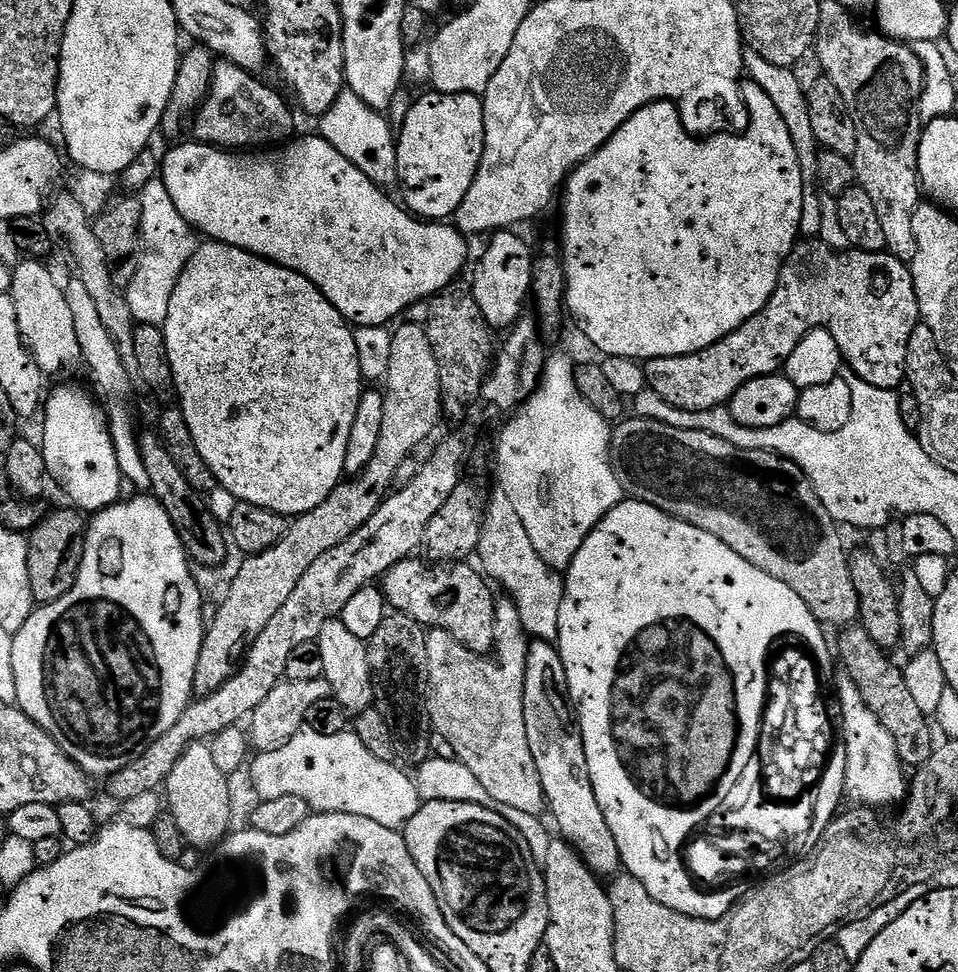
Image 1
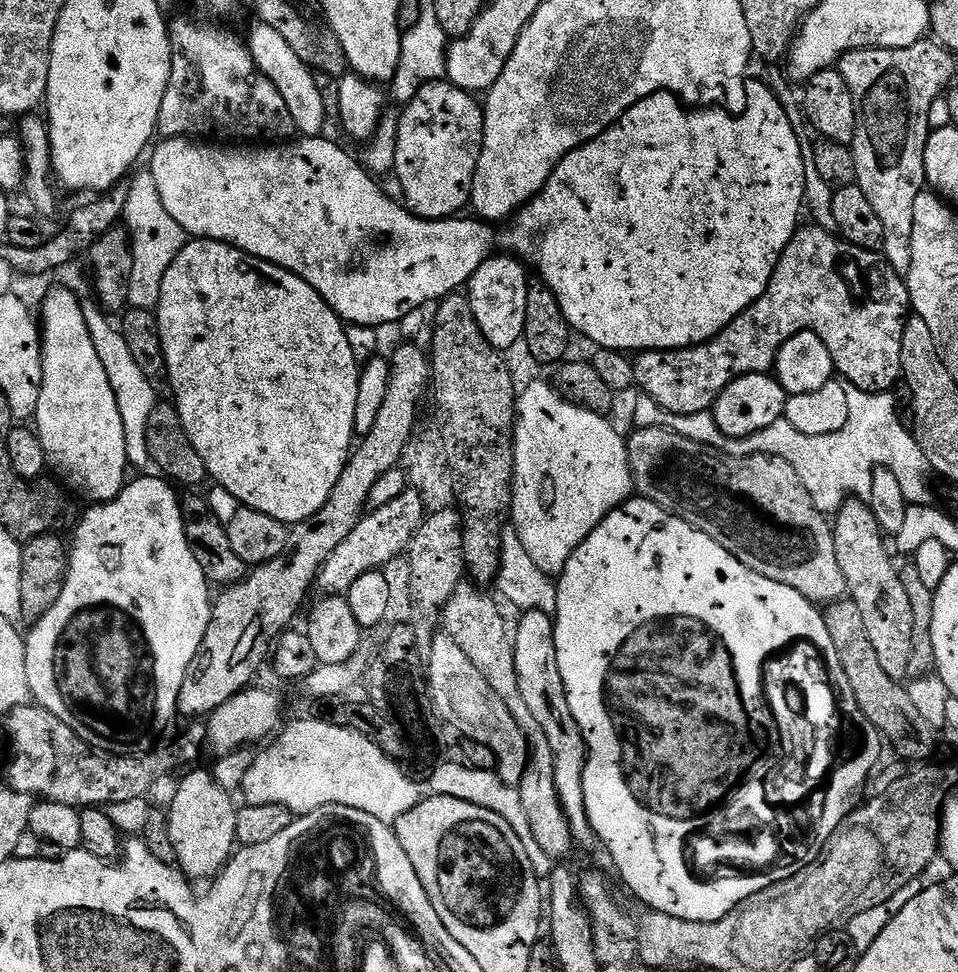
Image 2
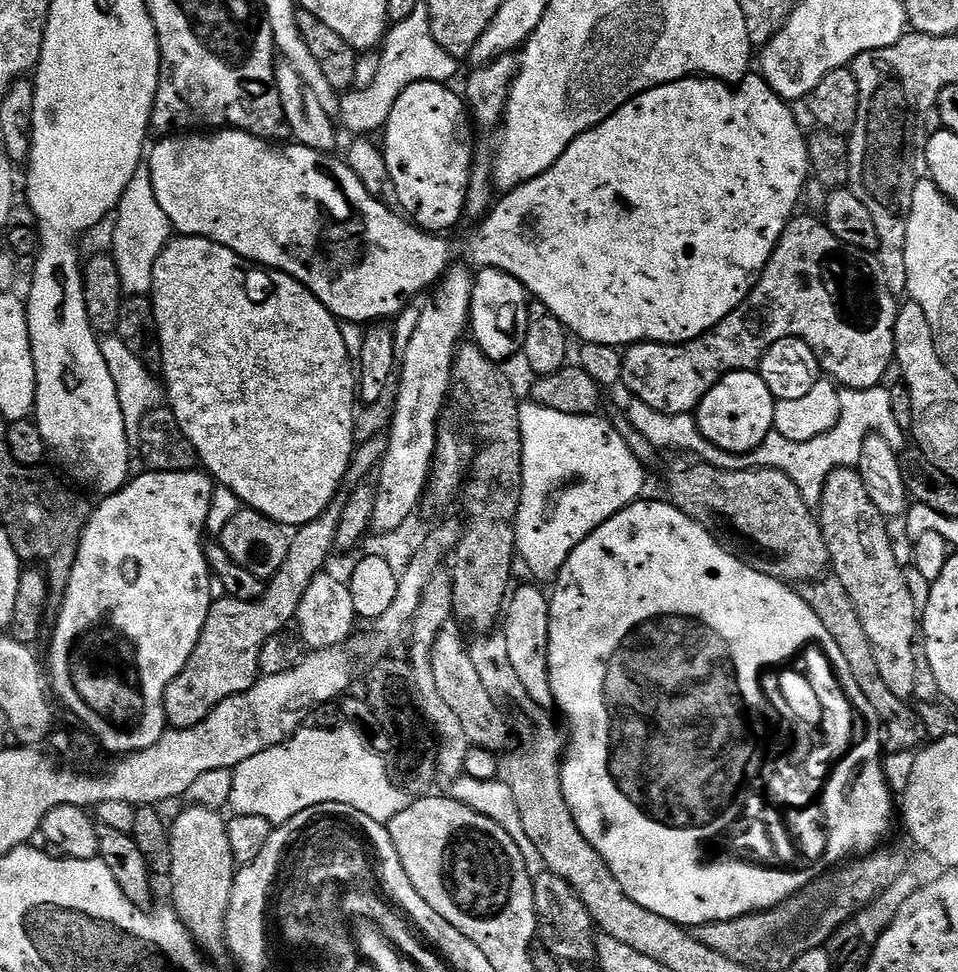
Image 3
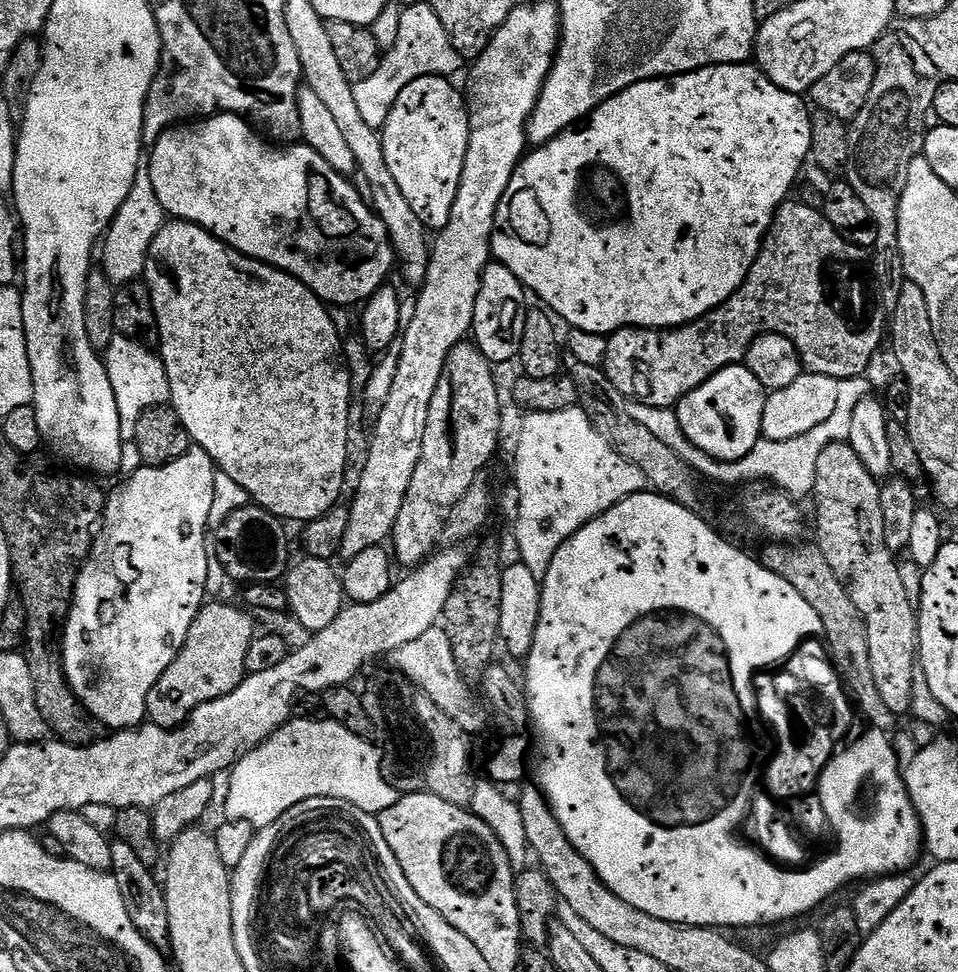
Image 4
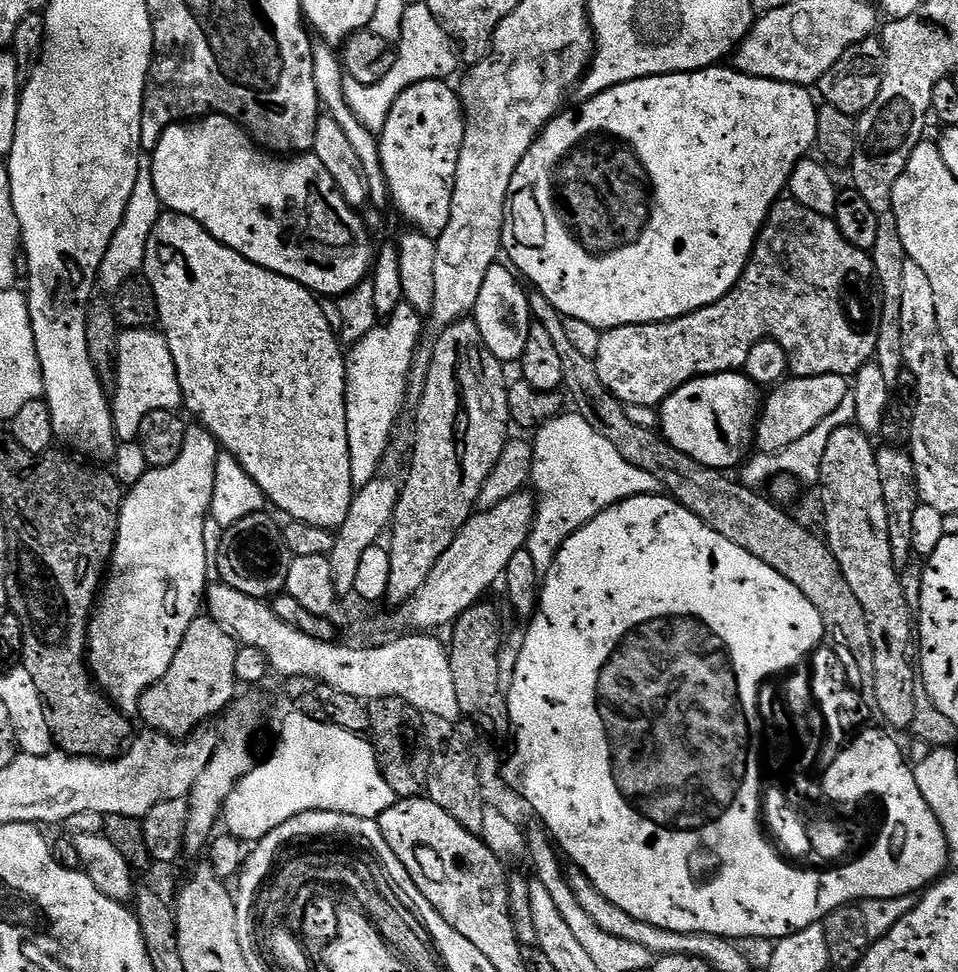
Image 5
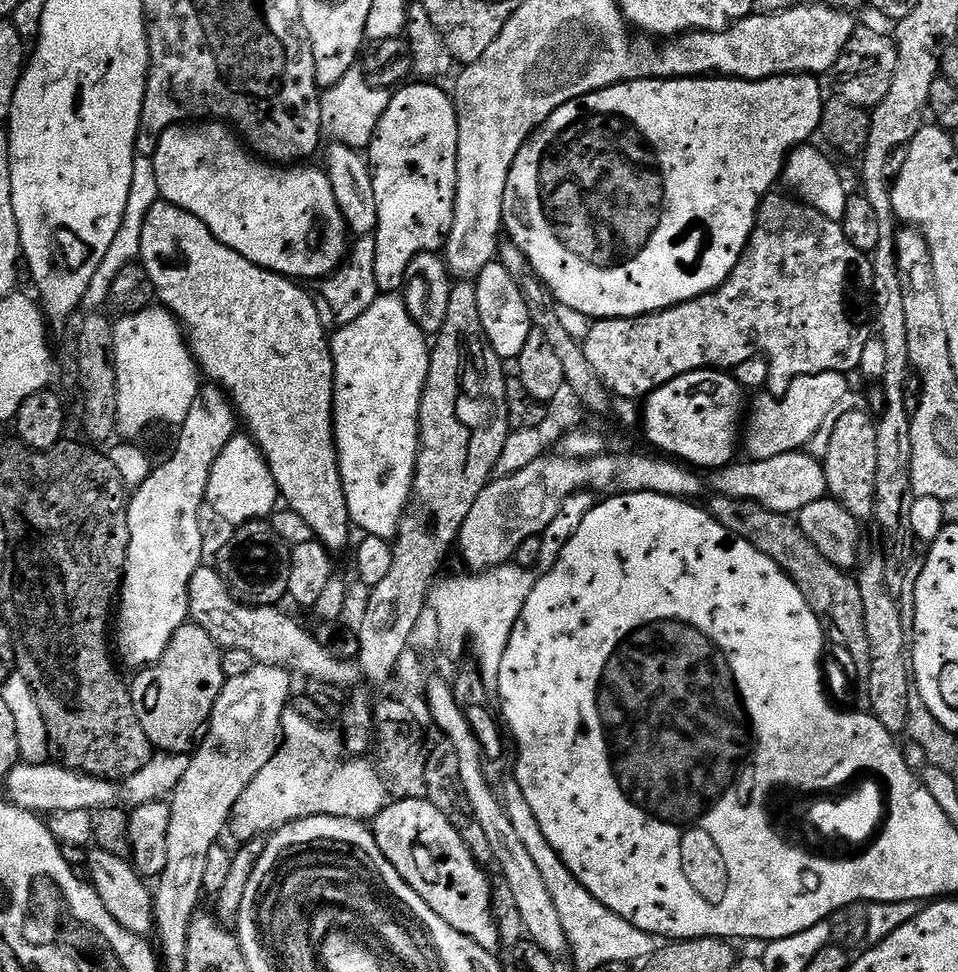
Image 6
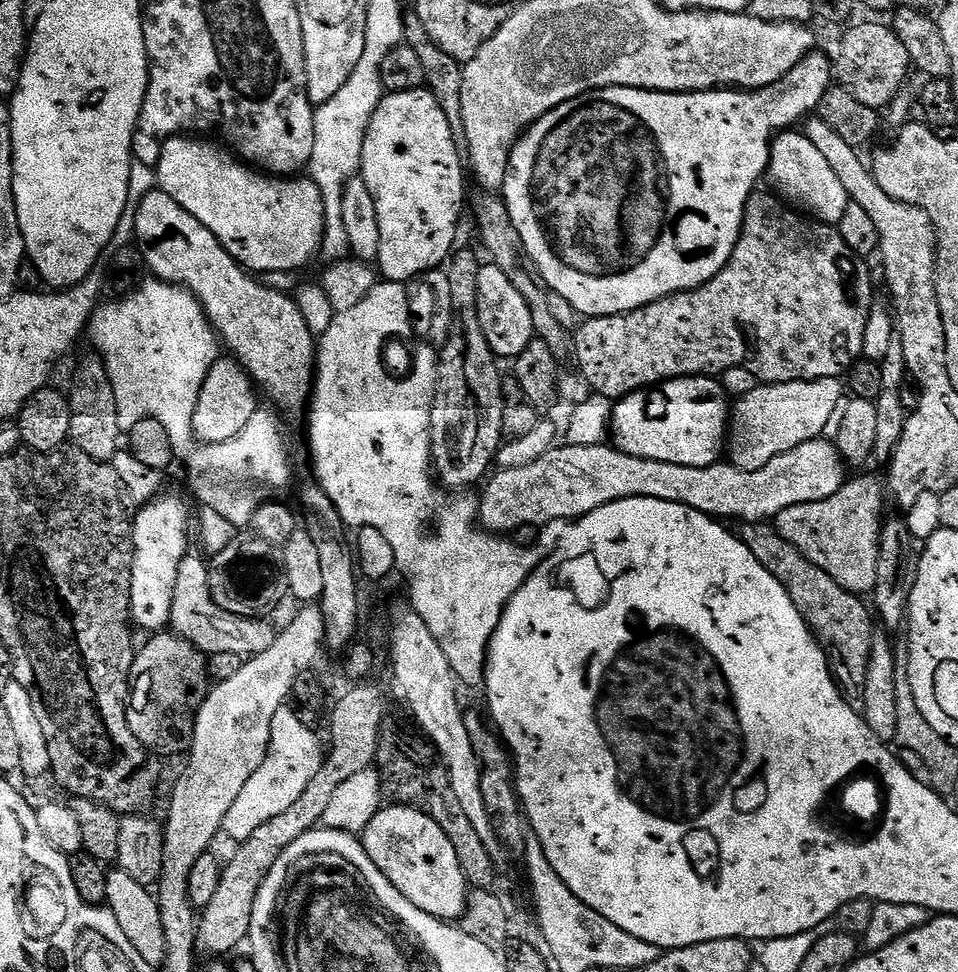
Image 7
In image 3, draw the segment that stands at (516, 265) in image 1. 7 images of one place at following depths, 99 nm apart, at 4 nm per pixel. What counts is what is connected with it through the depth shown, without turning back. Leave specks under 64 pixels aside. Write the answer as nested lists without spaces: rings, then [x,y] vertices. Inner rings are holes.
[[[497,268],[481,269],[474,278],[470,332],[473,341],[492,361],[503,364],[523,351],[530,293],[513,275]]]

